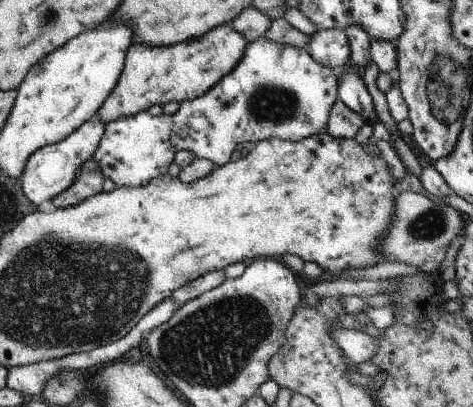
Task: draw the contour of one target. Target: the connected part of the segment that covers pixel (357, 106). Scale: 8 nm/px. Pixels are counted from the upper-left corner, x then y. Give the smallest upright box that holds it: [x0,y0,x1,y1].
[339,69,377,131]

